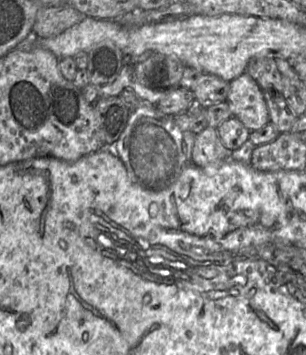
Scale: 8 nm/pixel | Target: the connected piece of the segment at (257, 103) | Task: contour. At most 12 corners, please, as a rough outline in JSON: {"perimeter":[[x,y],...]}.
{"perimeter":[[246,72],[226,103],[249,131],[270,122],[263,90]]}

